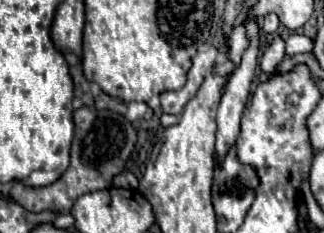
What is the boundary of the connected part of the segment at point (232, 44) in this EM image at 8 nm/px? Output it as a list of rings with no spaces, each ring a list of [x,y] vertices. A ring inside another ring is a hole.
[[[243,25],[235,27],[231,37],[229,37],[229,53],[227,53],[227,59],[237,67],[239,61],[241,61],[241,53],[245,51],[247,47],[247,39],[245,39],[245,29]]]

